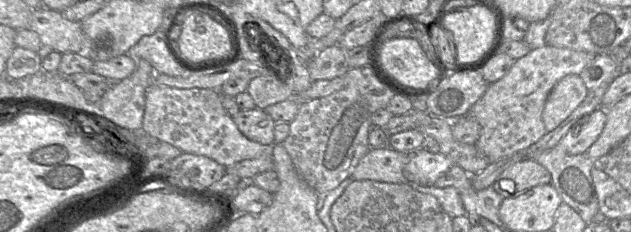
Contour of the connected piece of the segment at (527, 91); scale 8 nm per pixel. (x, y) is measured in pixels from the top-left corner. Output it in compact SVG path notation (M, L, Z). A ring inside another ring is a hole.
M545 45L532 49L527 55L515 60L509 72L489 84L482 97L467 113L481 125L480 137L476 142L479 151L491 162L496 162L527 149L542 138L547 132L542 113L552 88L567 75L580 75L596 55Z

